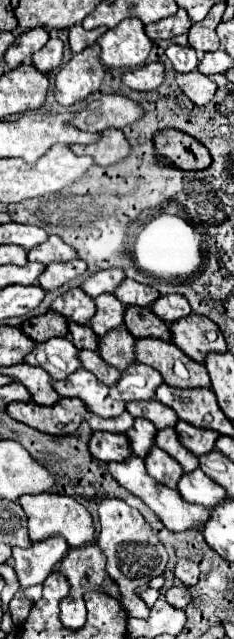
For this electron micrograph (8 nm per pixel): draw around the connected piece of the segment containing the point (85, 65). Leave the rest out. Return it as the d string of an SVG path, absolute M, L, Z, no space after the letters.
M93 44L83 52L73 54L73 58L57 72L55 98L61 106L73 106L99 90L105 78L105 66L101 64L99 54L101 48Z

